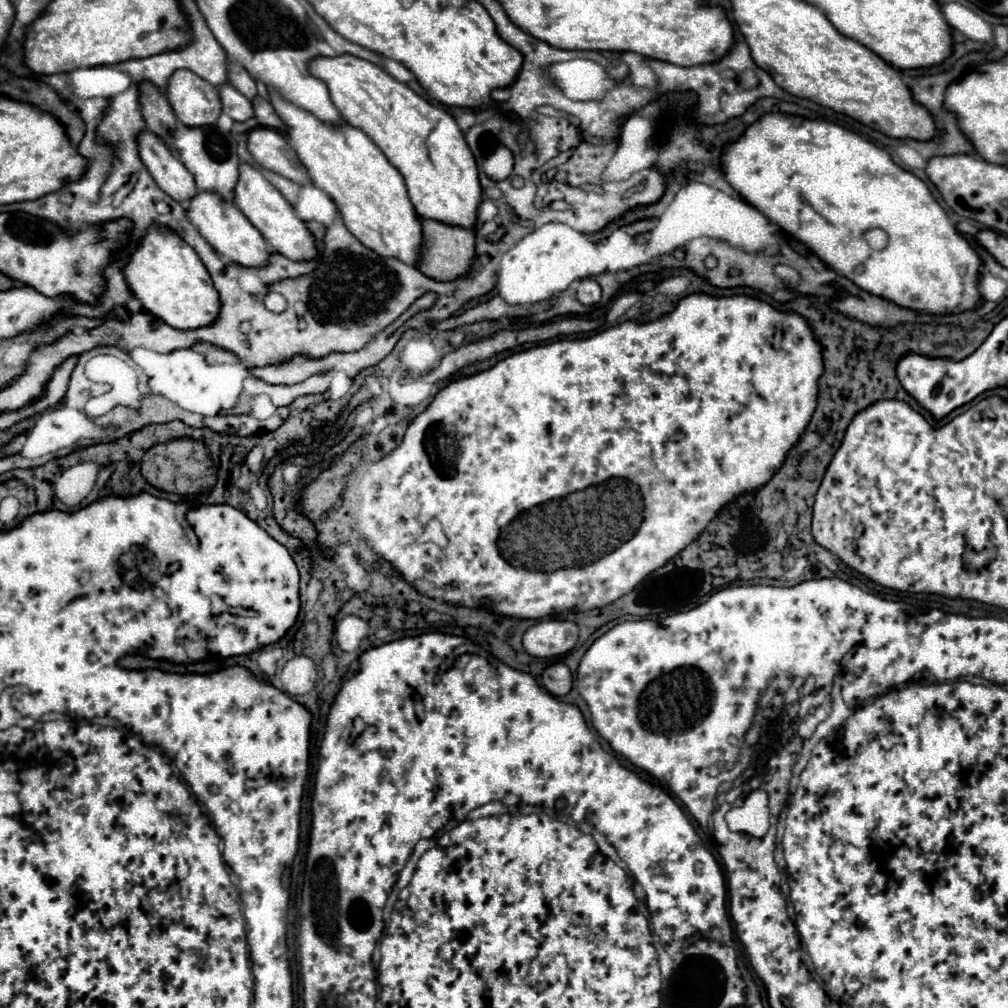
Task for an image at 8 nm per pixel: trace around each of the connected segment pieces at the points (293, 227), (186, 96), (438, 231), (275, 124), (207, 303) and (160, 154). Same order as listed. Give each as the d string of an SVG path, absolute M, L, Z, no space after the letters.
M240 162L238 172L240 178L234 188L234 204L252 222L252 226L258 228L268 246L278 254L284 254L286 258L314 258L316 256L314 236L310 234L306 224L296 216L288 200L250 164Z
M176 70L170 76L166 96L184 126L214 124L220 116L218 88L190 70Z
M420 218L422 222L422 254L418 260L418 268L436 280L452 280L468 272L474 260L474 230L462 226L450 226L438 220Z
M256 96L252 100L254 106L254 116L260 122L260 126L268 126L268 128L276 128L276 130L284 130L284 124L280 120L280 116L274 112L272 104L260 96Z
M152 222L138 248L122 268L132 294L142 302L144 310L162 318L166 324L188 330L208 326L216 320L220 298L212 286L210 274L198 254L174 230Z
M142 130L138 134L138 154L156 184L174 200L190 200L198 192L192 174L160 136Z

